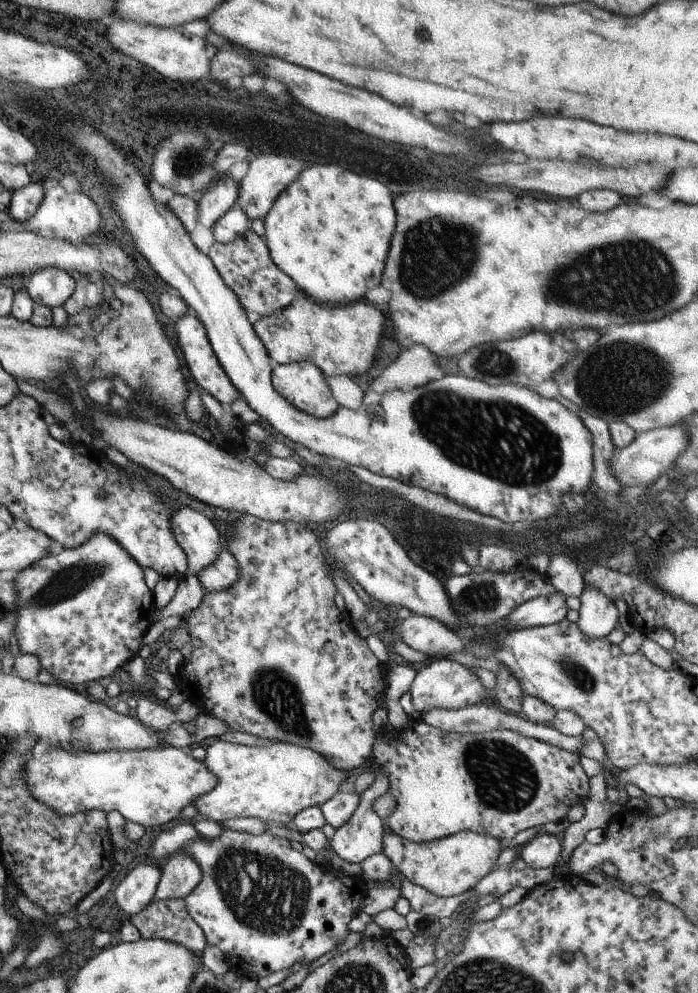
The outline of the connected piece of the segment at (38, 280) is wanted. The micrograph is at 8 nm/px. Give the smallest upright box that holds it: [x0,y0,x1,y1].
[24,267,77,307]

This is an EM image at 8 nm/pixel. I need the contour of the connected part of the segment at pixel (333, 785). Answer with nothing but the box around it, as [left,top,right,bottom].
[192,738,346,826]

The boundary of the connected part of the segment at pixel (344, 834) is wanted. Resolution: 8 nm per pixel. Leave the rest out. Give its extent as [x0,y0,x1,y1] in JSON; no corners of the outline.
[329,772,388,863]

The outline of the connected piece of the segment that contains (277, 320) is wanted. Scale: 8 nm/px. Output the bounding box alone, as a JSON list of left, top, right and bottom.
[252,292,385,376]

